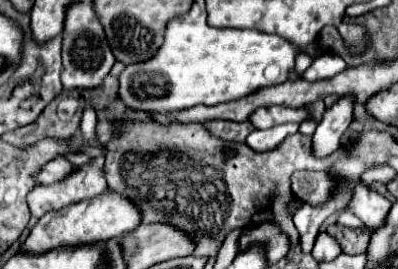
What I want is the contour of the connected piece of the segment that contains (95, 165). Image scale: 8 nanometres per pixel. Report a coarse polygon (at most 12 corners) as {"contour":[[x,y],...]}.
{"contour":[[103,155],[27,195],[33,217],[101,195]]}

